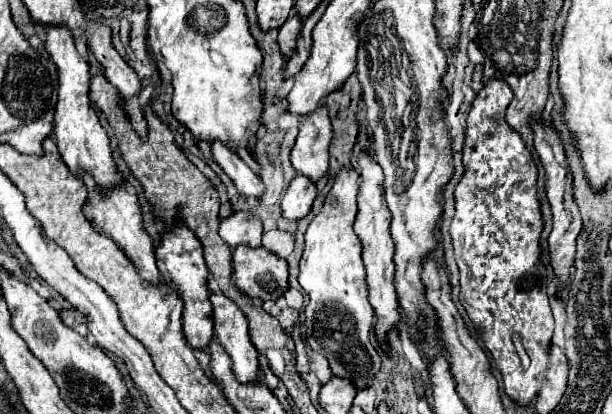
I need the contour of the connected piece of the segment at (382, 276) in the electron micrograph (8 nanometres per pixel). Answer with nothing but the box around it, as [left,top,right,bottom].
[354,150,400,344]

